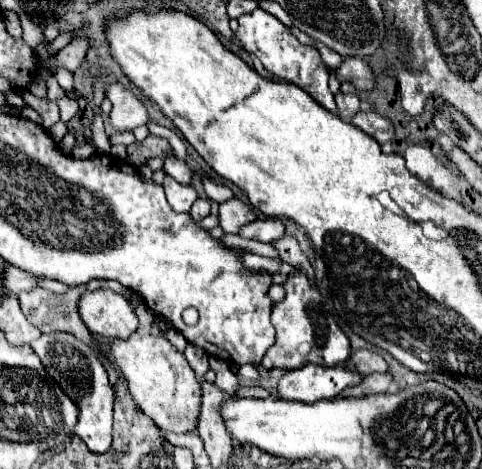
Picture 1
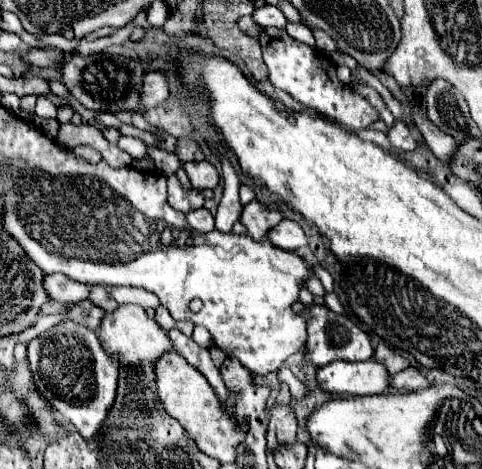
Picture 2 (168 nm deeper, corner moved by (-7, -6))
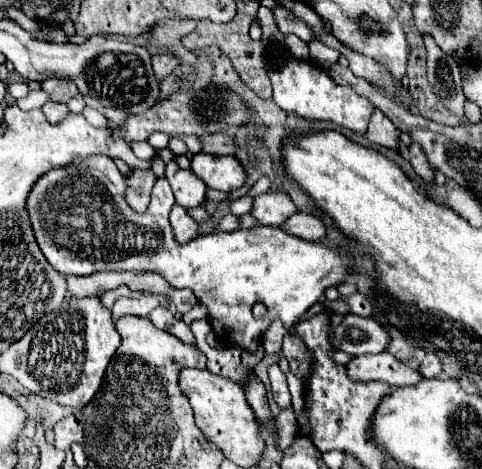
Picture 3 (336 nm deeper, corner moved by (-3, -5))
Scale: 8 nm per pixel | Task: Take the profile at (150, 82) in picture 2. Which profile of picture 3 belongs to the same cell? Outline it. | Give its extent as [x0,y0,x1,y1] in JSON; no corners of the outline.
[153,53,179,81]

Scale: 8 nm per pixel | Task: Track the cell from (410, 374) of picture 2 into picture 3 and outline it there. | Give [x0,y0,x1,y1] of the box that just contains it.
[419,353,443,379]

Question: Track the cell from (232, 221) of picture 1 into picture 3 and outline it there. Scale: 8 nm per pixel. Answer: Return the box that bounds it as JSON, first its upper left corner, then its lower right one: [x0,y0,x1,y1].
[251,191,299,227]

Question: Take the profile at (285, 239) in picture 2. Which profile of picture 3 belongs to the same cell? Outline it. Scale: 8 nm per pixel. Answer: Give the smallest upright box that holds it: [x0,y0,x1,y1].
[283,213,327,241]

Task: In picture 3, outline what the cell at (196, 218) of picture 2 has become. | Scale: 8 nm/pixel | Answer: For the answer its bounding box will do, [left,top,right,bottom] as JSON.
[169,205,199,243]

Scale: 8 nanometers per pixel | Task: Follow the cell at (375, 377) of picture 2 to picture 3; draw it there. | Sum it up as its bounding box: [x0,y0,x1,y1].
[347,351,423,387]

